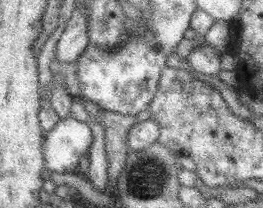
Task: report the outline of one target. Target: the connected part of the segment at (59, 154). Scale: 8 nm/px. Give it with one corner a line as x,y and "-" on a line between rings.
74,115
61,118
47,133
46,166
52,172
80,173
82,157
89,157
94,146
94,128

